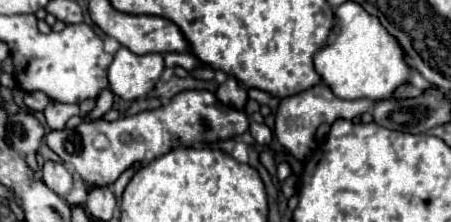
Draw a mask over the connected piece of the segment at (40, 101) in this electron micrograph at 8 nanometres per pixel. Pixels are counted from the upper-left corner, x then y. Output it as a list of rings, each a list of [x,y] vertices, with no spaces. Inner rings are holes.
[[[36,91],[36,93],[24,93],[24,103],[32,111],[44,111],[46,105],[50,103],[50,97],[44,95],[44,93],[40,93],[40,91]]]

